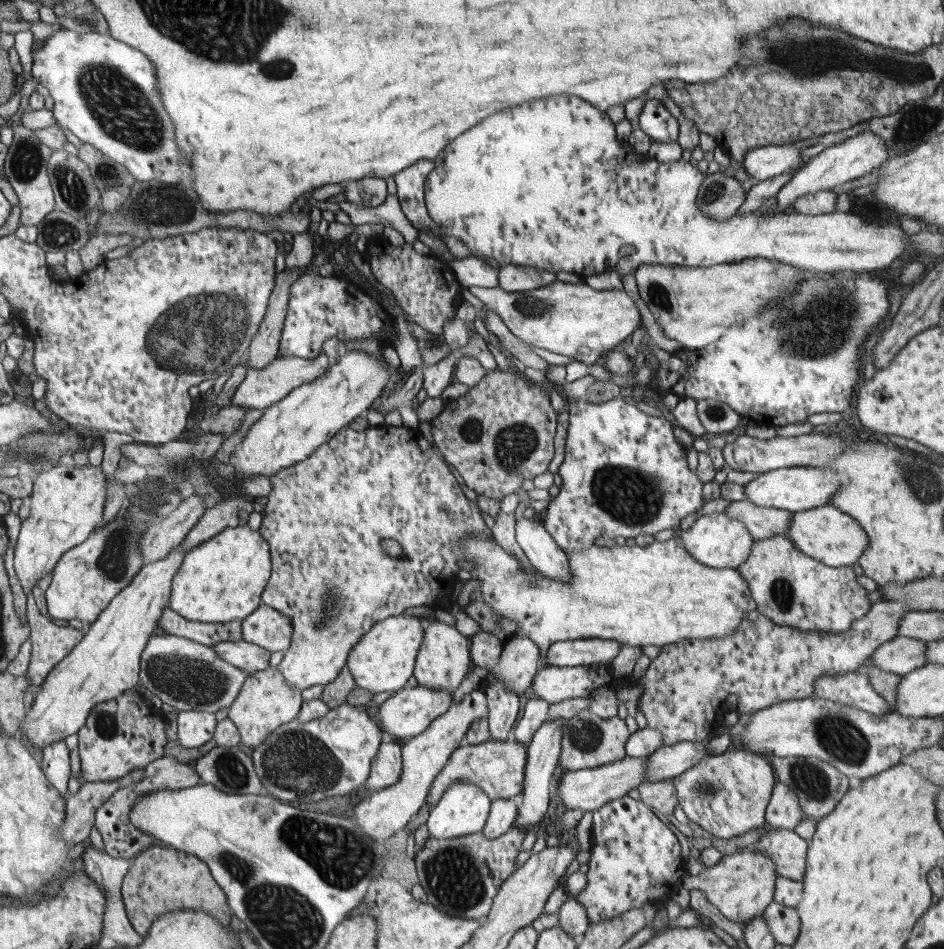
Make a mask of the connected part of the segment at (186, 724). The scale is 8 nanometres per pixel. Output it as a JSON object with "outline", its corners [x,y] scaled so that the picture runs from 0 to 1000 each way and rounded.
{"outline":[[[212,748],[189,749],[188,765],[191,786],[208,788],[222,782],[228,774],[228,765],[232,763],[228,751]]]}

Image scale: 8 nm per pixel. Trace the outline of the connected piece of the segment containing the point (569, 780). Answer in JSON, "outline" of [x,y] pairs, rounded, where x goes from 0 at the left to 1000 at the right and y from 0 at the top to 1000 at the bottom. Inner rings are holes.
{"outline":[[[663,797],[659,802],[644,804],[642,806],[629,809],[614,810],[609,812],[600,812],[593,819],[591,825],[591,839],[595,843],[595,847],[600,849],[600,854],[608,854],[614,851],[621,856],[630,855],[636,850],[644,847],[644,845],[660,840],[665,837],[673,843],[678,843],[678,835],[676,827],[681,826],[682,815],[686,815],[685,798],[669,799]]]}

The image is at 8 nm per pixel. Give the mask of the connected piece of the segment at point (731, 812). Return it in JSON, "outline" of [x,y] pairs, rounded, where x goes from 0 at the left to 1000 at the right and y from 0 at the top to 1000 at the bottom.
{"outline":[[[771,789],[764,795],[746,798],[733,810],[714,819],[714,830],[718,848],[733,866],[749,875],[751,882],[771,885],[792,875],[801,875],[811,866],[811,850],[822,822],[818,806],[811,803],[808,796]]]}

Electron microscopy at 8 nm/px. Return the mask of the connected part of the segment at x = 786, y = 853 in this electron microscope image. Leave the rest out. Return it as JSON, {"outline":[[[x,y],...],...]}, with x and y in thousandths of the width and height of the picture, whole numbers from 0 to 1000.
{"outline":[[[818,872],[818,876],[807,879],[800,889],[798,896],[818,904],[822,910],[822,921],[826,924],[852,927],[857,886],[840,875]]]}

